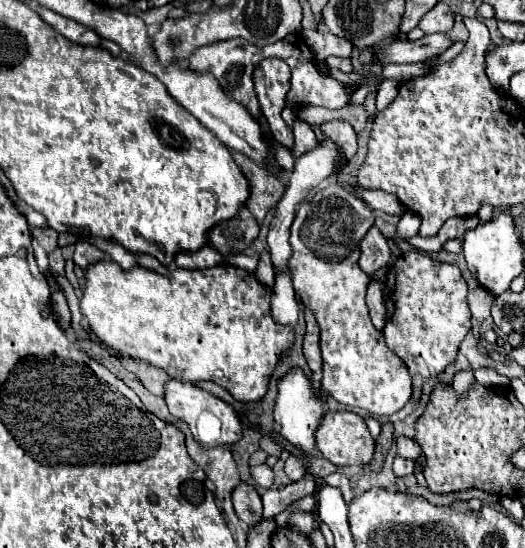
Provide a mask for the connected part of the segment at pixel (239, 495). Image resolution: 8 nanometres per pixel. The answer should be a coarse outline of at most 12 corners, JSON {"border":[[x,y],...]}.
{"border":[[239,482],[231,494],[233,508],[247,526],[261,516],[261,496]]}

